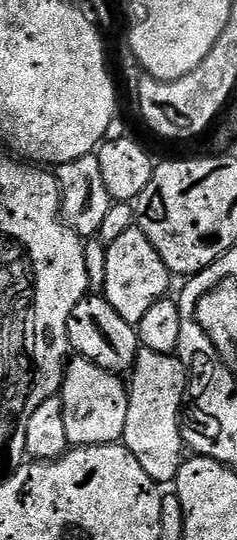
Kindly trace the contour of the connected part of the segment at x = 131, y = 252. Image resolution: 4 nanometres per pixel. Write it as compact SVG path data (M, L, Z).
M139 229L123 232L114 242L108 243L106 252L106 282L103 296L127 320L133 327L138 326L147 316L148 310L170 293L169 281L171 275L169 269L163 264L159 252L147 240L147 236Z

